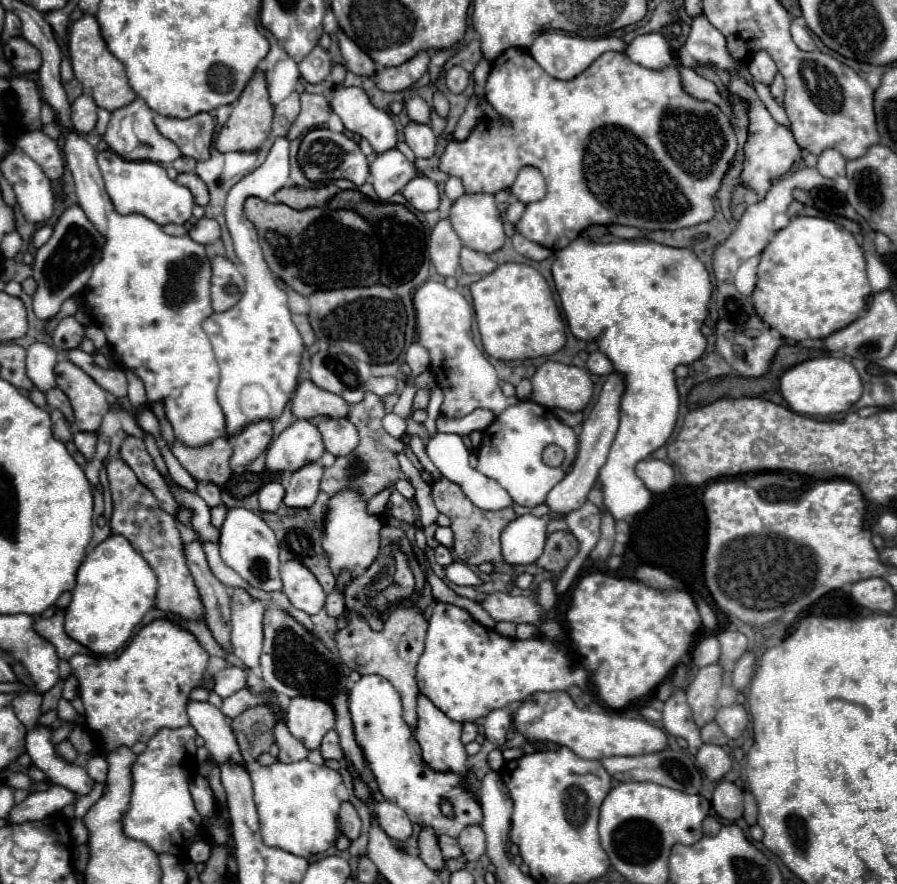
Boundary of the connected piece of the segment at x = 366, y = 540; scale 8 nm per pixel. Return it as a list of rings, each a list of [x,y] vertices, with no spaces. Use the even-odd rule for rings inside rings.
[[[343,490],[337,496],[333,496],[329,500],[329,512],[325,518],[325,536],[323,536],[323,548],[329,554],[329,566],[333,568],[333,572],[339,574],[341,568],[353,570],[355,566],[369,568],[371,562],[379,554],[379,530],[381,530],[381,518],[367,514],[367,502],[361,498],[361,494],[351,492],[351,490]]]

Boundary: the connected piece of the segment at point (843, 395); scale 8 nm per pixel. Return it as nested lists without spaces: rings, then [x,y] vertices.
[[[821,356],[789,368],[779,380],[779,390],[793,412],[824,419],[849,410],[861,398],[863,386],[857,370],[849,360]]]

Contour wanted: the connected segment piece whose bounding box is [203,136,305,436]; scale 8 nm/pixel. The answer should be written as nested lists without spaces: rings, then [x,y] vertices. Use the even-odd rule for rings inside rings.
[[[279,136],[265,160],[255,172],[247,174],[239,180],[231,192],[227,194],[225,204],[225,220],[231,232],[235,252],[241,260],[247,290],[243,298],[229,310],[221,314],[211,314],[203,330],[207,332],[215,358],[221,368],[221,384],[219,384],[219,404],[225,412],[227,432],[235,436],[247,424],[257,420],[275,420],[285,404],[289,402],[299,376],[299,364],[303,354],[303,340],[291,322],[291,314],[287,308],[287,294],[275,282],[275,276],[269,272],[261,246],[257,242],[255,226],[245,218],[243,204],[249,196],[271,198],[277,190],[285,188],[289,182],[289,140],[287,136]],[[247,386],[259,386],[259,392],[243,392]]]

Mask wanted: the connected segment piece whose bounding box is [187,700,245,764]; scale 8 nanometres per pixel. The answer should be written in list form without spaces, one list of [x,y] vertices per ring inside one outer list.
[[[191,700],[187,704],[187,714],[189,714],[191,726],[205,740],[205,748],[209,750],[213,762],[217,762],[217,764],[225,764],[225,762],[245,764],[241,760],[233,730],[231,730],[231,726],[227,726],[225,716],[219,708],[211,706],[209,702]]]

